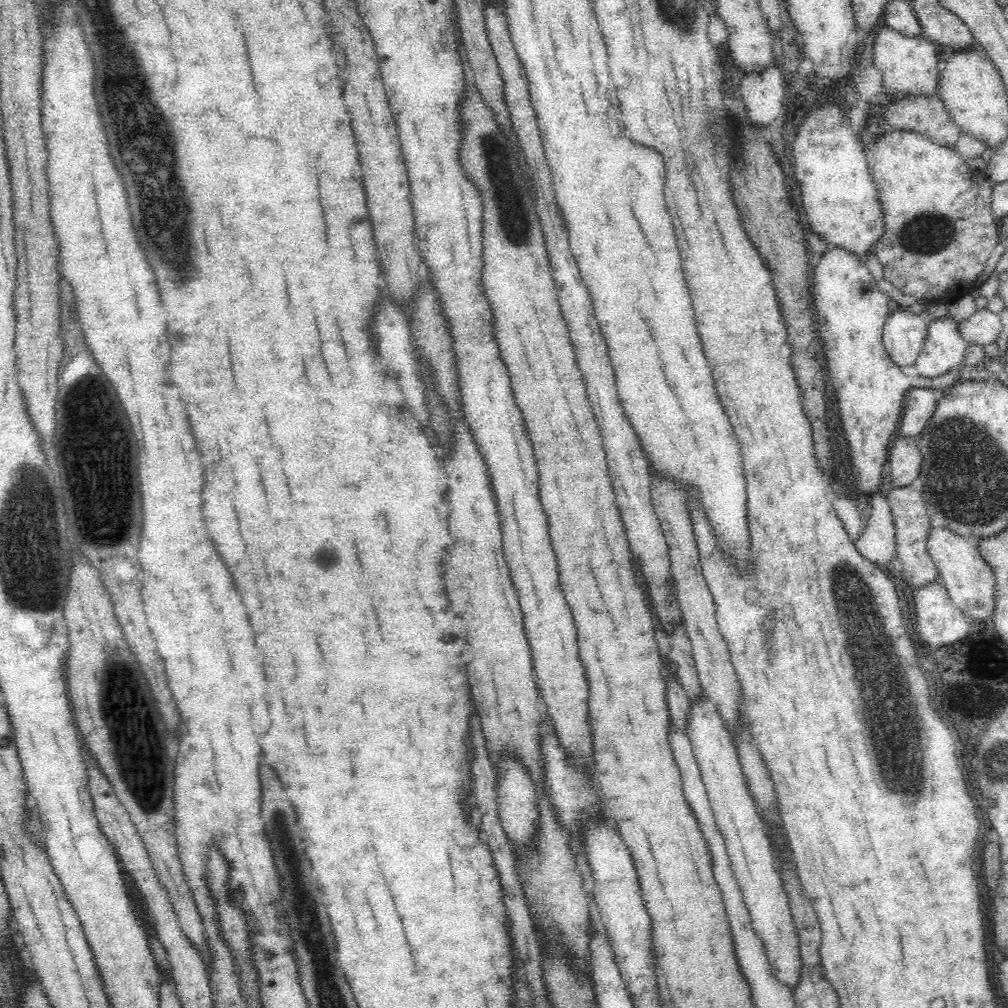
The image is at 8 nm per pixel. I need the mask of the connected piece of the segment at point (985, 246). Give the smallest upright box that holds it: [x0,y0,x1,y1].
[869,128,999,302]

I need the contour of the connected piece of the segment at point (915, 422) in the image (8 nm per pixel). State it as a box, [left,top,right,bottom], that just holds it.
[899,388,937,437]

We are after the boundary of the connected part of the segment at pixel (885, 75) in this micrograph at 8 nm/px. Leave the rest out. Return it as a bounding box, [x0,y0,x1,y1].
[873,27,941,97]

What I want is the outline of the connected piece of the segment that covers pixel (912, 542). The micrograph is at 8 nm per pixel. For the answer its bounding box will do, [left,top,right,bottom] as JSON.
[885,486,939,589]

